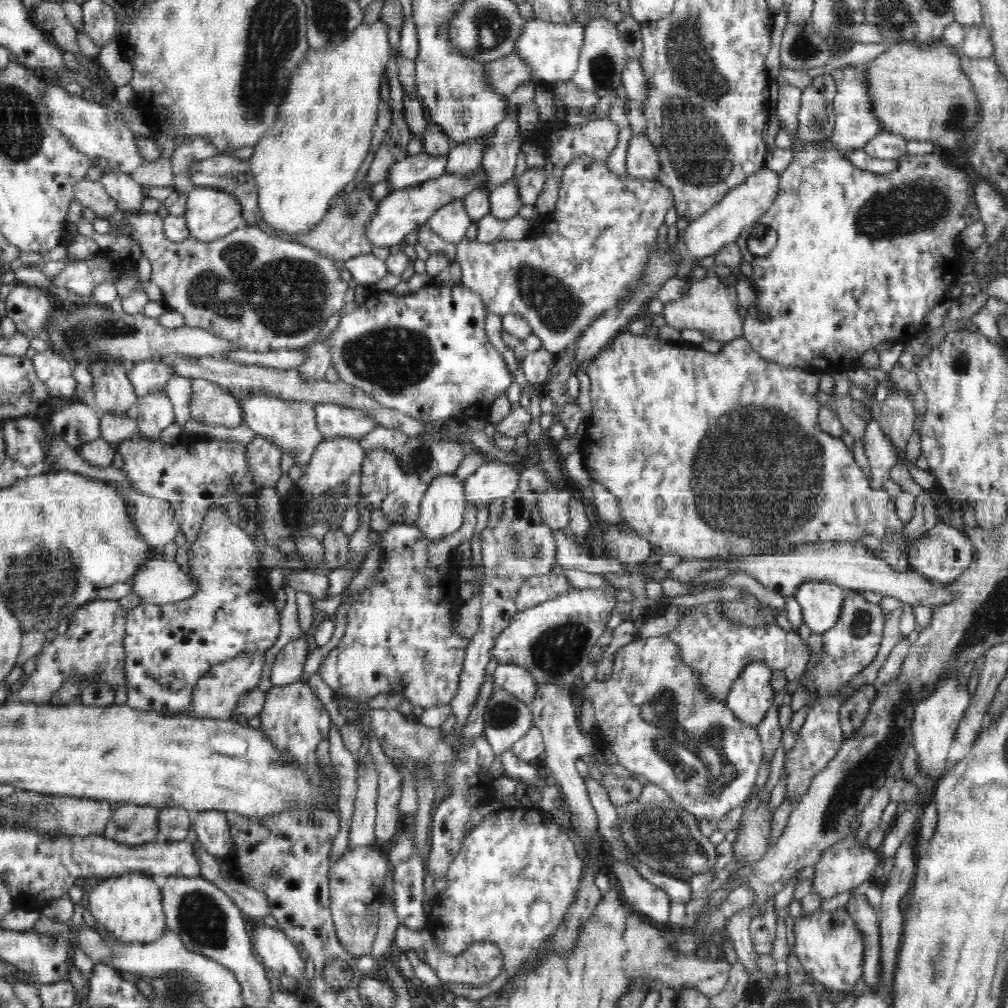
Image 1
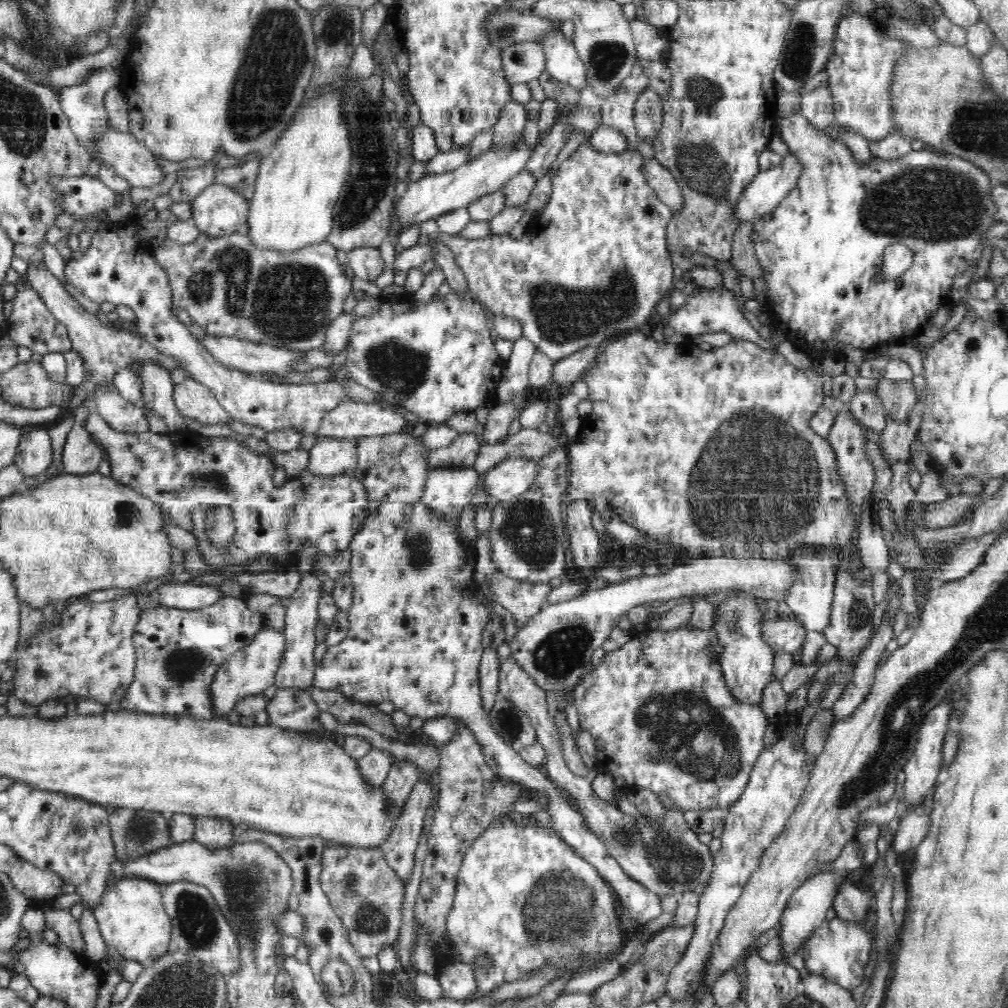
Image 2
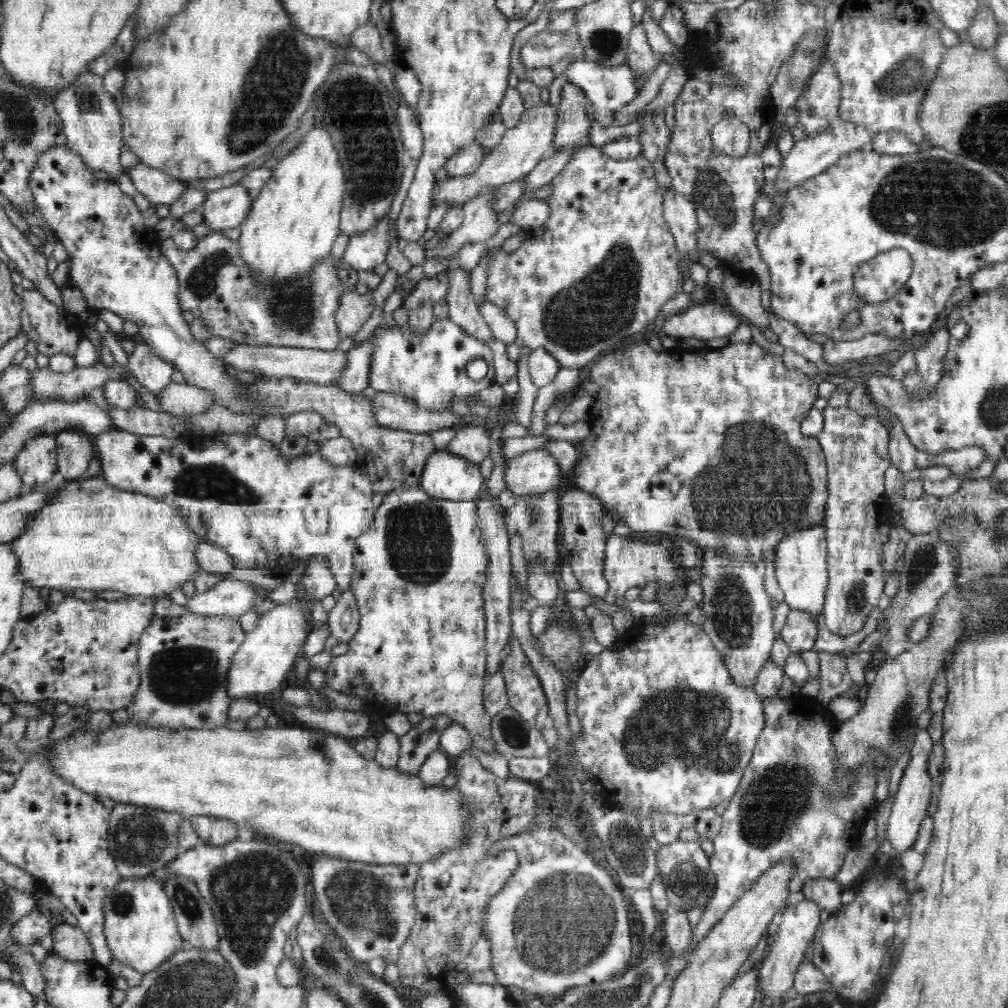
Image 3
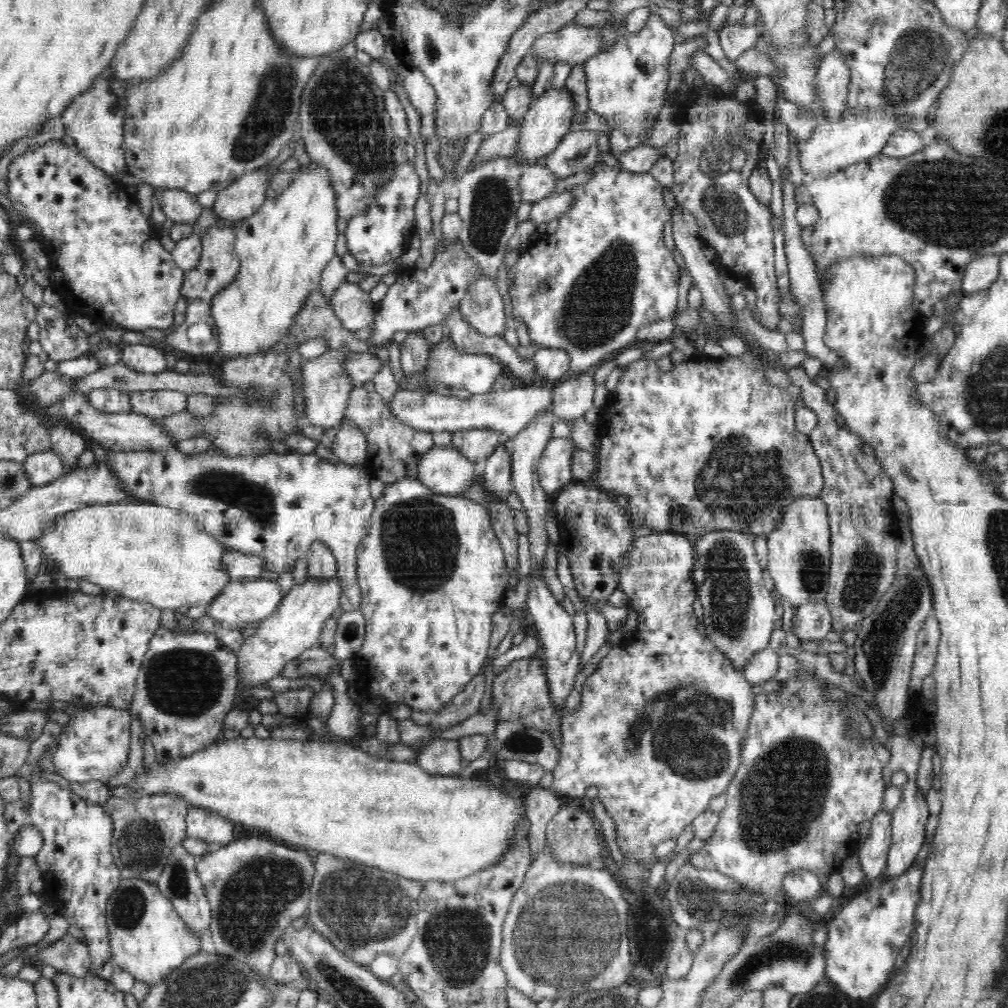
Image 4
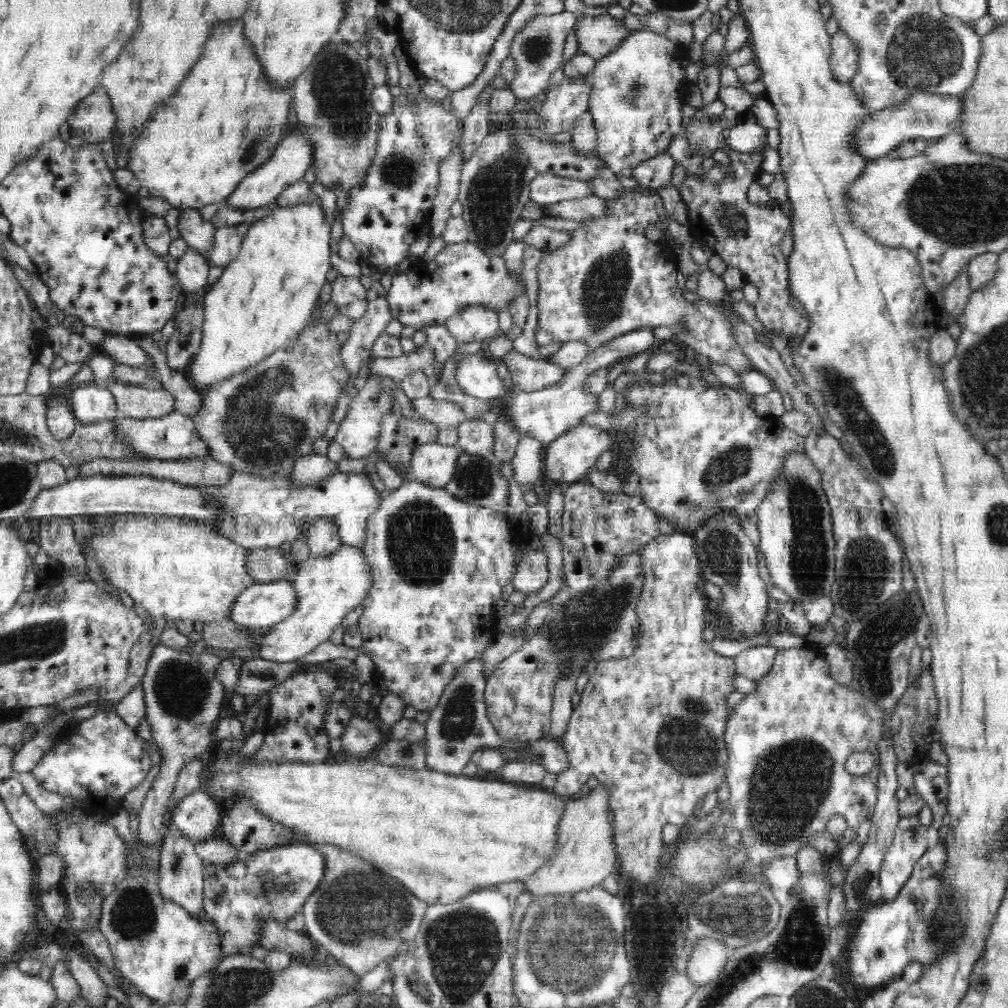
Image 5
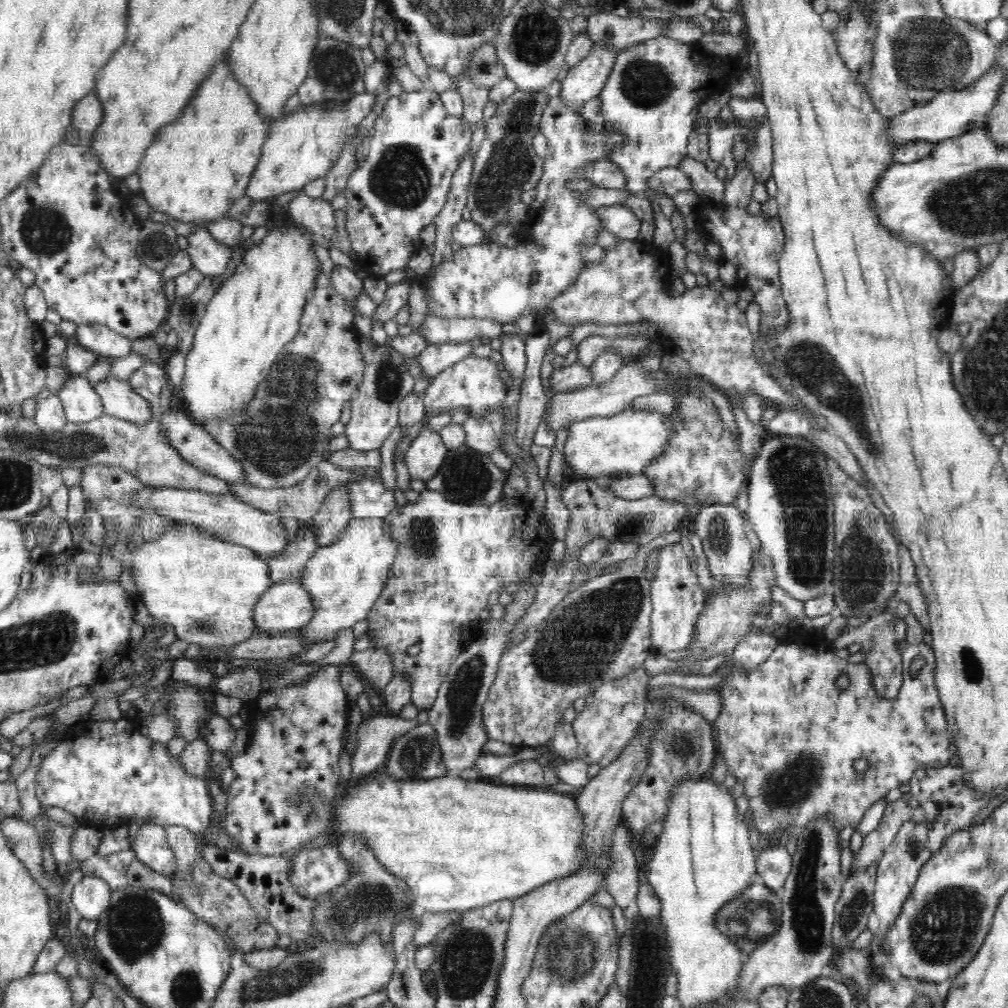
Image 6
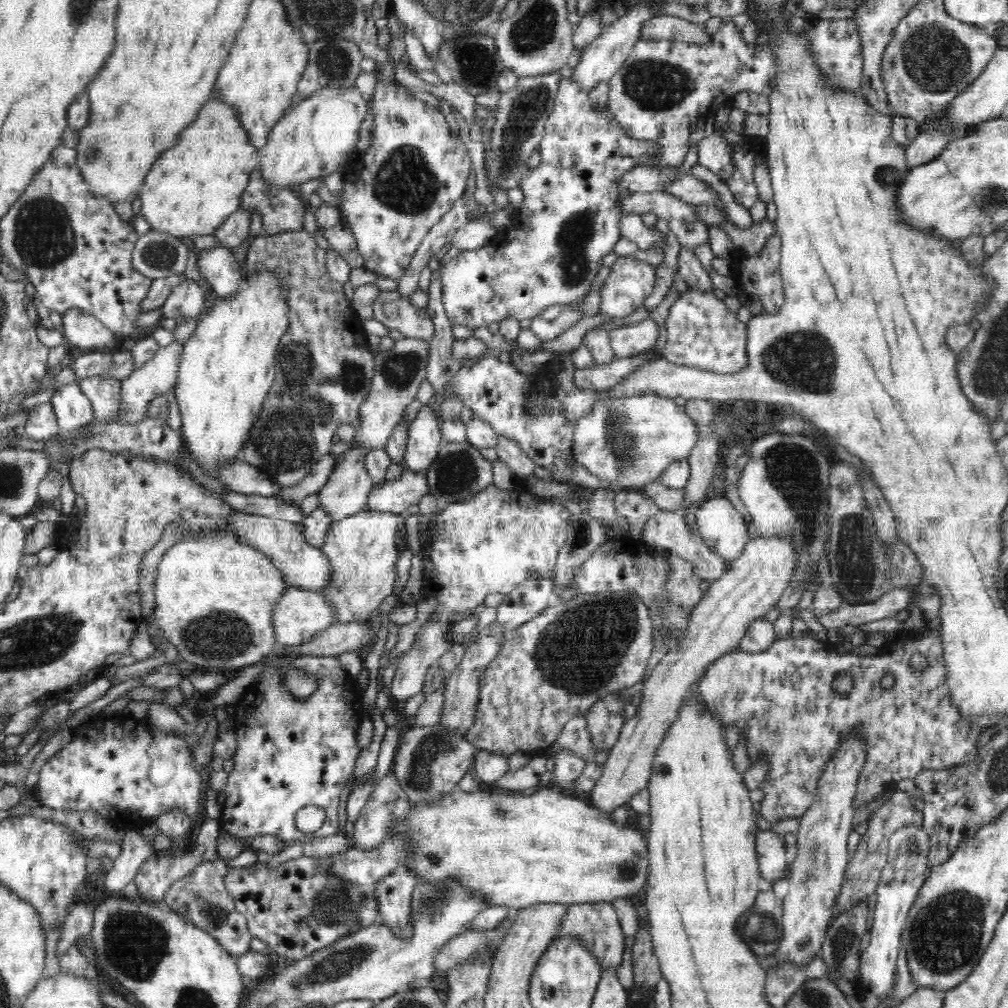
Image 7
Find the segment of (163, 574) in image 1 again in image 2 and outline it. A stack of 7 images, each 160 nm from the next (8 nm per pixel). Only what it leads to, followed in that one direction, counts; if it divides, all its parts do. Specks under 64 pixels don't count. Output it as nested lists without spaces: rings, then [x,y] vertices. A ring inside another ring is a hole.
[[[193,583],[161,584],[154,596],[159,598],[160,605],[172,609],[199,610],[216,605],[225,598],[213,585],[196,585]]]

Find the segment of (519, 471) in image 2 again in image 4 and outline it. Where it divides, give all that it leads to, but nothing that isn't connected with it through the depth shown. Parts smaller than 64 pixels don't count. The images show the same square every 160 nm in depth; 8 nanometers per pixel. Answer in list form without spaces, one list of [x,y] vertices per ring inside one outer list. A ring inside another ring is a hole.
[[[551,437],[538,464],[540,485],[549,494],[560,490],[573,480],[572,458],[578,450],[576,443],[566,438]]]

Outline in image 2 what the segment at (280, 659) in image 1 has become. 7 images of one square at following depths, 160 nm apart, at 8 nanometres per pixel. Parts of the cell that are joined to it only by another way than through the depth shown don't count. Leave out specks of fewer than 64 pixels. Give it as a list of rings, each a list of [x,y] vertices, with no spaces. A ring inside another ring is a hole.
[[[311,572],[304,573],[302,580],[291,595],[291,604],[287,607],[285,616],[285,627],[283,628],[286,637],[286,650],[282,654],[282,661],[278,668],[275,685],[282,688],[310,688],[315,678],[315,648],[316,648],[316,624],[318,624],[317,609],[323,596],[323,580],[314,576]]]

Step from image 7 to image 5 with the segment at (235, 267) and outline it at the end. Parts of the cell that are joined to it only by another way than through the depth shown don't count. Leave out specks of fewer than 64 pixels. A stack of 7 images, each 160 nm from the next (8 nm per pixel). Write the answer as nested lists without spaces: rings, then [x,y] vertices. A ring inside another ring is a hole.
[[[180,208],[180,211],[183,211],[177,223],[180,237],[187,242],[189,248],[206,259],[214,244],[214,232],[217,228],[212,222],[202,219],[198,208]]]

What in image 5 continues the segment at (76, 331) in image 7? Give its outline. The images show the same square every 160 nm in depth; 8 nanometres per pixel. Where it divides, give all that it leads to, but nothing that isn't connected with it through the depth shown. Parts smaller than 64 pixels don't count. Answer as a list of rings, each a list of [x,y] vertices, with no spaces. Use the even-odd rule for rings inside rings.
[[[105,335],[99,344],[103,354],[112,357],[115,362],[128,365],[129,367],[138,365],[142,367],[153,367],[147,352],[144,352],[139,344],[129,340],[124,335]]]

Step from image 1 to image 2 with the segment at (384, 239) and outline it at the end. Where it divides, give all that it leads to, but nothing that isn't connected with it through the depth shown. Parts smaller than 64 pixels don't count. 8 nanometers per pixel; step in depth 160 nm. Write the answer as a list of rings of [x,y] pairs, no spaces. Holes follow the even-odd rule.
[[[521,140],[509,142],[503,147],[492,147],[482,156],[472,159],[469,163],[442,174],[428,174],[418,182],[410,182],[406,190],[401,189],[402,196],[396,200],[391,213],[397,211],[399,218],[398,234],[402,229],[415,222],[437,219],[441,214],[457,208],[467,208],[478,198],[501,191],[518,172],[526,169],[526,164],[533,150],[525,146]]]

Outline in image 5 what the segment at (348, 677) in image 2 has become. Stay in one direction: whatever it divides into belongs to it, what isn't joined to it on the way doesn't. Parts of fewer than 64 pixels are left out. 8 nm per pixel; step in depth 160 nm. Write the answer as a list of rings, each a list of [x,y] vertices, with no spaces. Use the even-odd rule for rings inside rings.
[[[413,478],[404,481],[395,491],[386,491],[382,495],[378,510],[370,514],[367,522],[367,538],[363,552],[371,565],[374,583],[369,596],[363,603],[363,614],[359,618],[358,625],[364,639],[361,647],[373,661],[376,673],[385,682],[386,690],[400,696],[408,706],[414,706],[416,711],[430,712],[438,704],[446,685],[456,676],[458,668],[464,666],[468,660],[482,657],[486,647],[494,640],[494,635],[500,625],[494,602],[502,599],[504,586],[512,584],[517,574],[516,554],[519,552],[520,544],[517,543],[519,536],[518,530],[506,513],[459,501],[446,492],[446,489],[432,487]]]

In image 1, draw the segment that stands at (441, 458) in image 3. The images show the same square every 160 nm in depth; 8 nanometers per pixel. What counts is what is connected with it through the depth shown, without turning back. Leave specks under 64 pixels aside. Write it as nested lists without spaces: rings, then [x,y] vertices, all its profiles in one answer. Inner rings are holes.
[[[454,474],[437,476],[429,482],[428,488],[421,500],[419,515],[415,526],[422,531],[422,535],[429,545],[433,545],[463,526],[465,512],[467,511],[466,491],[464,480],[458,479]]]

